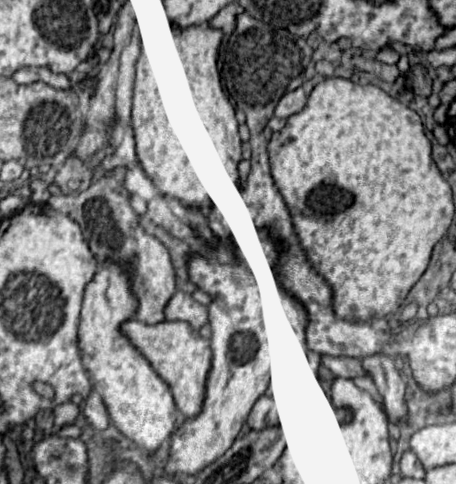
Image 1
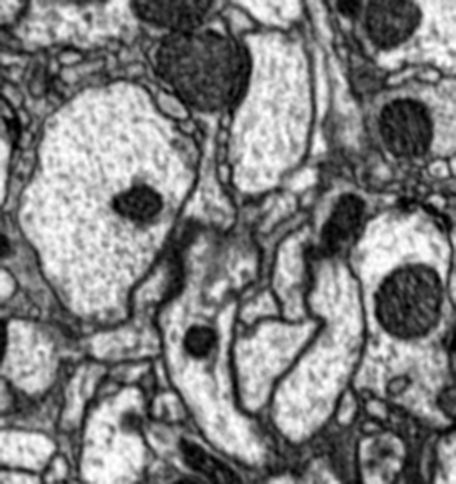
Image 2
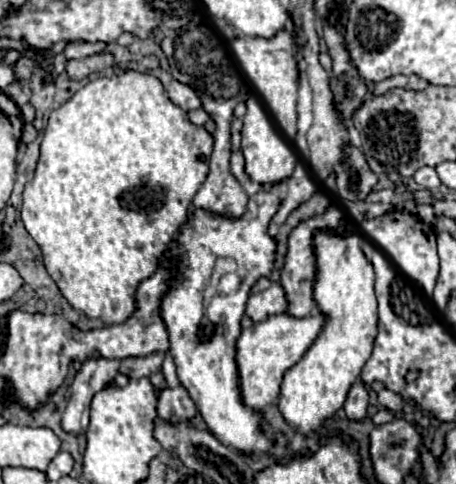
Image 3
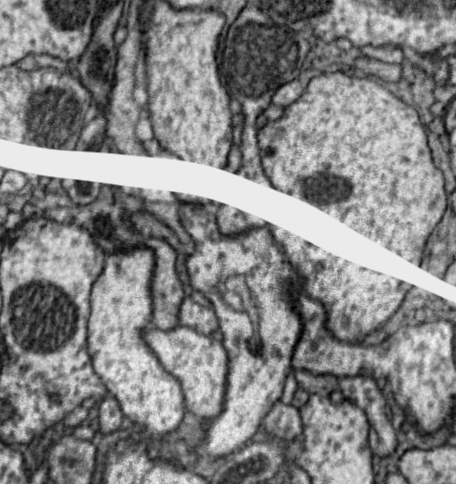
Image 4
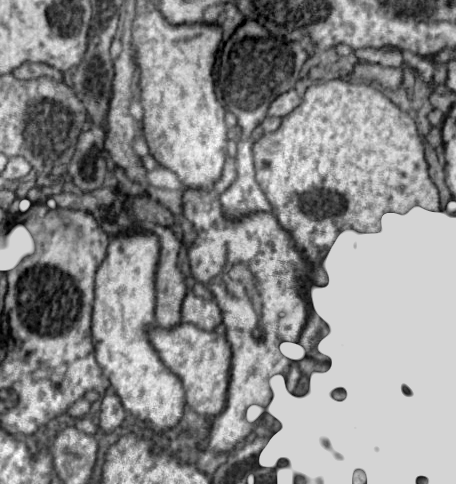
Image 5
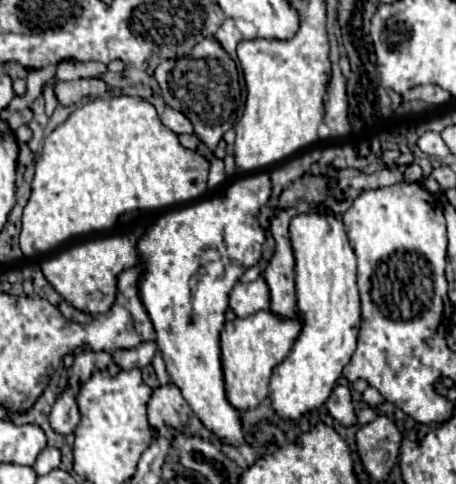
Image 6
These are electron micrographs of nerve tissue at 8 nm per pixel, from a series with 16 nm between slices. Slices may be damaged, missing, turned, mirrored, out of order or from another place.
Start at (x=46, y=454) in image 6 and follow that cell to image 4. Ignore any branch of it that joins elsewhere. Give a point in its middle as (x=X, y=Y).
(x=394, y=483)

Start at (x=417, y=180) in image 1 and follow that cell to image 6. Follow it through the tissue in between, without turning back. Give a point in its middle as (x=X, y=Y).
(x=116, y=192)

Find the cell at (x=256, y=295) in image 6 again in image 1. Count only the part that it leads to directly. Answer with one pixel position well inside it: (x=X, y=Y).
(x=182, y=306)

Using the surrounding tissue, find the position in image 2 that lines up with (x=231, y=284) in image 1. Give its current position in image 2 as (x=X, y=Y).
(x=216, y=281)

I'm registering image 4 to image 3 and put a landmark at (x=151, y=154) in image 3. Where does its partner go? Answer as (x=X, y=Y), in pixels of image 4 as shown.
(x=316, y=147)

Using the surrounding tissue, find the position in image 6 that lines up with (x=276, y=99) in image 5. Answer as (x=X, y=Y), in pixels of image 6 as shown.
(x=184, y=117)

